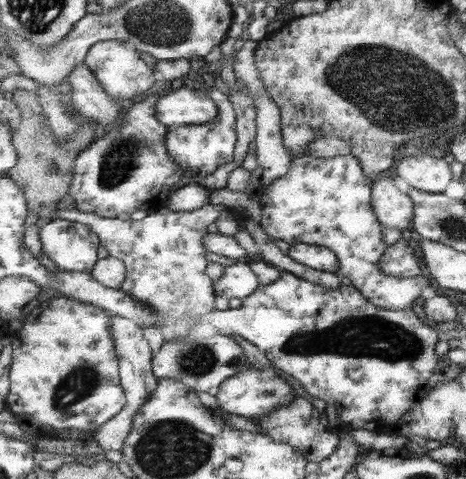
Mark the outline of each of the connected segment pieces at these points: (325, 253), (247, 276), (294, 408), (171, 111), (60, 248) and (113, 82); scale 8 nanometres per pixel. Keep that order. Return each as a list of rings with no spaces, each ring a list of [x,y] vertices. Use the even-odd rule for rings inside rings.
[[[295,243],[290,245],[288,255],[297,262],[315,270],[339,273],[339,259],[335,251],[322,246]]]
[[[235,262],[225,268],[225,274],[214,281],[213,287],[215,287],[215,294],[219,298],[245,300],[262,285],[259,275],[251,269],[250,262]]]
[[[298,398],[290,406],[276,409],[271,415],[255,419],[261,428],[261,434],[273,438],[276,442],[295,446],[299,451],[309,454],[317,463],[326,460],[337,451],[342,442],[342,426],[333,426],[324,410],[317,410],[309,400]]]
[[[189,81],[161,96],[155,107],[159,121],[168,127],[207,124],[219,116],[219,106],[215,100],[191,86]]]
[[[54,219],[40,229],[42,250],[59,269],[90,273],[99,262],[99,235],[89,226]]]
[[[105,40],[95,44],[85,59],[86,66],[95,74],[99,83],[115,98],[129,104],[149,95],[149,90],[157,82],[157,72],[149,66],[139,50],[117,40]]]

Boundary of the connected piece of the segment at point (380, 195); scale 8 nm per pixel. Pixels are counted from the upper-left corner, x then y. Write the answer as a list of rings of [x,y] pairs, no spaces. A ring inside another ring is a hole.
[[[379,175],[372,184],[375,213],[383,226],[403,229],[407,232],[409,222],[414,220],[414,200],[409,193],[401,192],[393,178]]]

